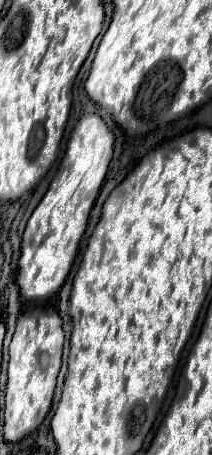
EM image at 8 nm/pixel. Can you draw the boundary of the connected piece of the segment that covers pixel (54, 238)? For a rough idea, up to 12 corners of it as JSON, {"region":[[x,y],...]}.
{"region":[[97,113],[71,131],[21,239],[25,301],[65,283],[113,155]]}

